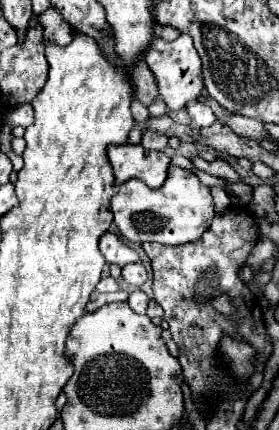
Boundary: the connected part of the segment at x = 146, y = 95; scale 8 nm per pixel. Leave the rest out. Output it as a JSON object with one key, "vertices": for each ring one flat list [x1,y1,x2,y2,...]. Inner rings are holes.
{"vertices":[[138,63,130,71,132,85,134,85,134,97,142,101,144,105,152,105,158,99,158,89,156,89,156,77,152,77,152,71,148,69,146,63]]}

